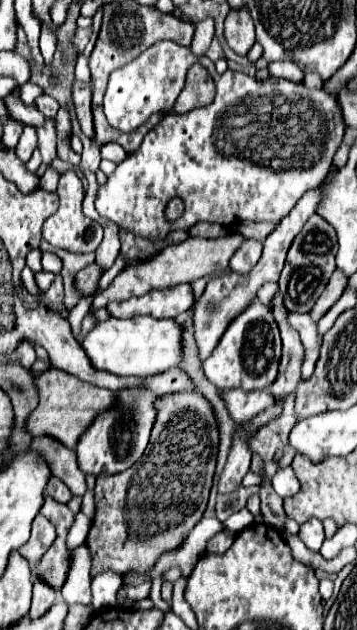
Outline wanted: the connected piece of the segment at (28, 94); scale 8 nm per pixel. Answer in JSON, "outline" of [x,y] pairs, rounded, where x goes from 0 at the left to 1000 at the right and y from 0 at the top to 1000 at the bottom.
{"outline":[[[73,132],[56,138],[56,157],[73,163],[73,167],[95,167],[95,157],[118,151],[118,141],[101,135],[101,132]]]}

